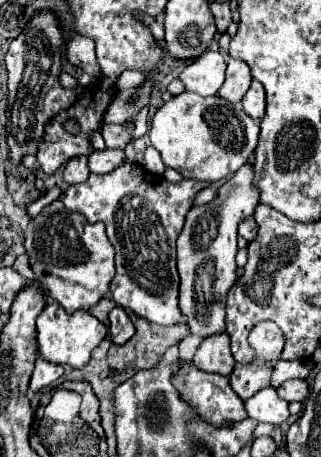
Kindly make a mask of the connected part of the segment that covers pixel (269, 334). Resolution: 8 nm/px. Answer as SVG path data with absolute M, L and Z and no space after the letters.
M260 322L250 332L248 342L256 354L254 362L250 366L236 366L230 374L230 386L242 400L270 386L274 366L282 356L284 338L274 322Z

